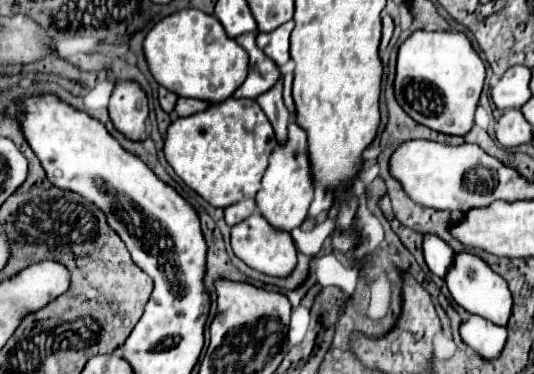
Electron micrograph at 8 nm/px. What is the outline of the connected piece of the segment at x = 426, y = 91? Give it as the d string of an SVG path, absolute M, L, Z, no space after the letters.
M449 30L449 32L413 32L399 48L397 56L397 76L395 76L395 98L401 108L419 124L443 132L449 136L465 136L473 126L473 116L479 104L479 96L485 82L485 66L479 54L473 50L471 42L465 34Z

